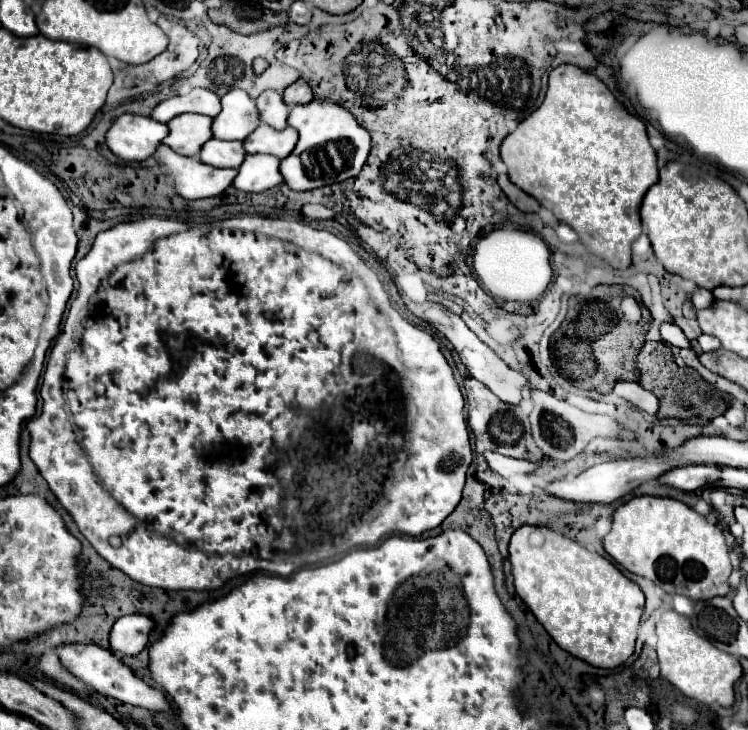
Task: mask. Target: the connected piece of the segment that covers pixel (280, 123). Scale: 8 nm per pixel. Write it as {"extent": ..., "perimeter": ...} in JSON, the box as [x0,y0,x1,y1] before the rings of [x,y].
{"extent":[257,90,289,130],"perimeter":[[[265,90],[265,94],[261,94],[257,98],[257,110],[259,110],[259,116],[261,116],[261,122],[275,128],[275,130],[281,130],[287,126],[285,118],[289,116],[289,108],[281,102],[281,94],[275,92],[275,90]]]}

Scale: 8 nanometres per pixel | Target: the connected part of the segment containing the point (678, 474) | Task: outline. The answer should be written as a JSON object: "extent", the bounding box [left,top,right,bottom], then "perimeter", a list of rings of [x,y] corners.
{"extent":[657,464,721,492],"perimeter":[[[693,464],[693,466],[681,466],[677,470],[669,470],[669,474],[663,474],[657,482],[673,486],[683,492],[693,492],[697,488],[703,488],[707,484],[713,484],[721,480],[721,468],[711,464]]]}

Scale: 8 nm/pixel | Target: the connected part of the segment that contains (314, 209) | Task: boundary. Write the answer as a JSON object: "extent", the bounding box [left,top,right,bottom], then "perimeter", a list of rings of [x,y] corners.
{"extent":[301,204,335,220],"perimeter":[[[307,204],[301,208],[301,212],[303,212],[303,216],[307,216],[311,220],[331,220],[335,216],[333,210],[325,208],[321,204]]]}

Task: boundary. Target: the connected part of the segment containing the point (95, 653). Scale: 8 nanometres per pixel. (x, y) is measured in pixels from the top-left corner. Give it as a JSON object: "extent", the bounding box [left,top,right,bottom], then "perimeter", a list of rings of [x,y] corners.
{"extent":[55,644,171,714],"perimeter":[[[59,644],[55,648],[55,654],[61,658],[61,664],[74,676],[84,682],[84,676],[94,676],[95,682],[92,687],[100,694],[109,698],[117,698],[125,704],[133,704],[133,706],[141,706],[145,710],[151,712],[159,712],[159,714],[169,714],[171,706],[167,702],[167,698],[163,696],[161,690],[145,684],[141,678],[137,678],[129,666],[125,666],[111,650],[105,650],[97,644]]]}

